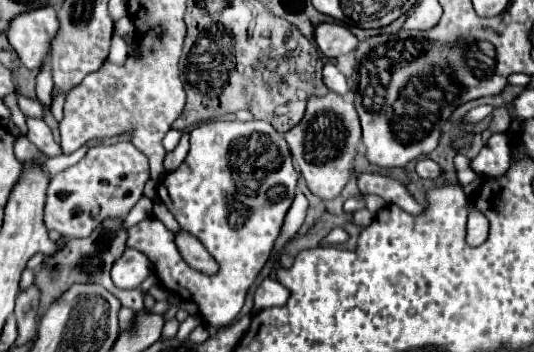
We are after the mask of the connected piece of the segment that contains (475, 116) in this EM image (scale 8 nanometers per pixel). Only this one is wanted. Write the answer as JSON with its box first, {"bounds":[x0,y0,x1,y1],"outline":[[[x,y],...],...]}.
{"bounds":[463,105,493,123],"outline":[[[479,105],[479,107],[471,109],[471,111],[465,115],[463,123],[479,123],[479,121],[483,121],[485,117],[491,115],[491,113],[493,113],[493,107],[491,107],[491,105]]]}

